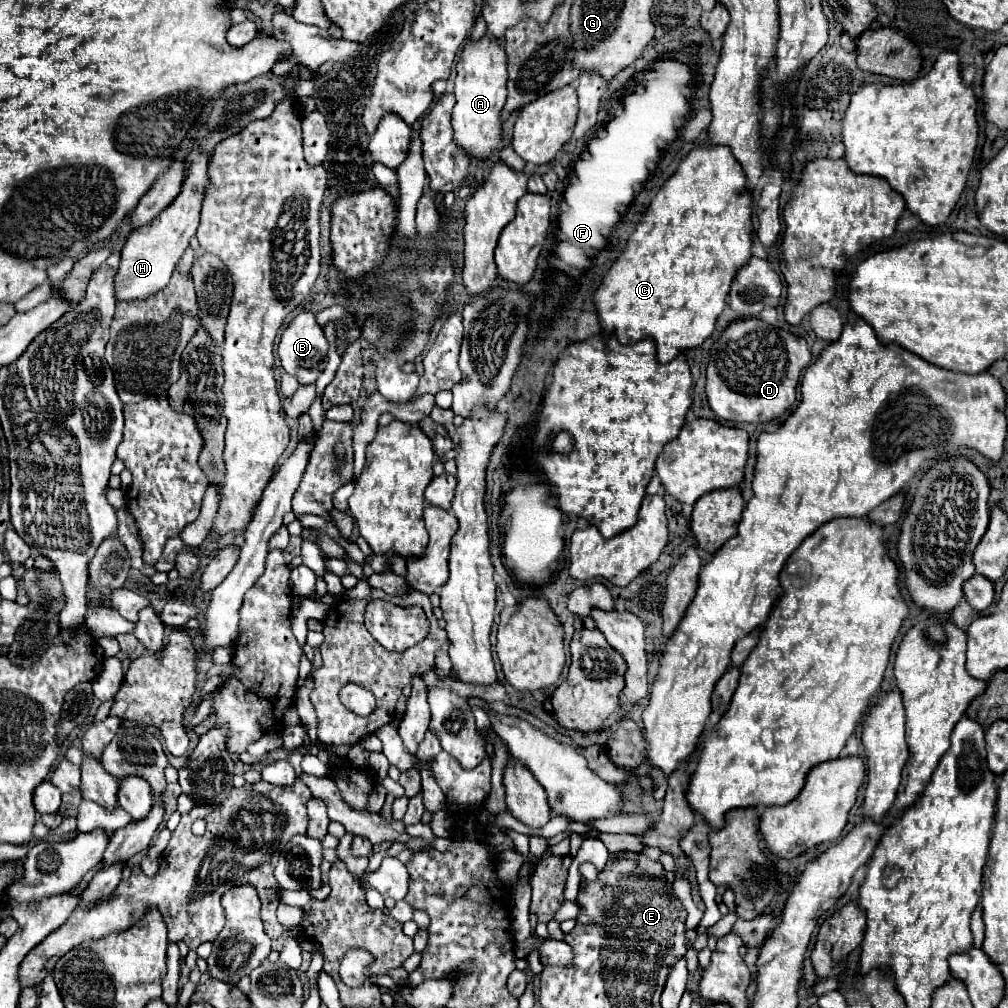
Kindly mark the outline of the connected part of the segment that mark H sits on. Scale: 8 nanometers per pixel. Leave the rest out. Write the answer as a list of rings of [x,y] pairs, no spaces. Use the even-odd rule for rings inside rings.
[[[199,146],[189,152],[189,160],[185,160],[187,174],[181,184],[181,192],[177,198],[145,228],[129,234],[123,250],[121,264],[115,274],[115,296],[117,300],[143,300],[157,294],[171,280],[171,274],[181,260],[183,252],[189,248],[189,240],[197,234],[201,206],[209,192],[209,162],[213,154],[205,154]]]

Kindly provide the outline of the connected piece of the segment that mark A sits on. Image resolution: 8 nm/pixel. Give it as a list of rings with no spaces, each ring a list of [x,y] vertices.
[[[485,34],[479,42],[467,44],[459,56],[457,62],[457,78],[455,78],[455,98],[457,104],[453,108],[451,126],[453,126],[453,140],[455,144],[469,154],[475,160],[487,160],[493,150],[499,150],[503,146],[503,122],[501,122],[501,110],[507,100],[507,56],[503,50],[503,44],[499,40],[493,40],[493,36]]]

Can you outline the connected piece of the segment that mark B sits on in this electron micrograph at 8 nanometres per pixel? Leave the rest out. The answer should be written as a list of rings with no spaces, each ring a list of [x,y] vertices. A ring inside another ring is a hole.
[[[301,312],[287,324],[277,354],[281,358],[281,366],[285,368],[285,372],[295,376],[301,384],[311,384],[319,378],[319,374],[327,366],[327,338],[323,334],[323,328],[317,324],[313,312]]]

